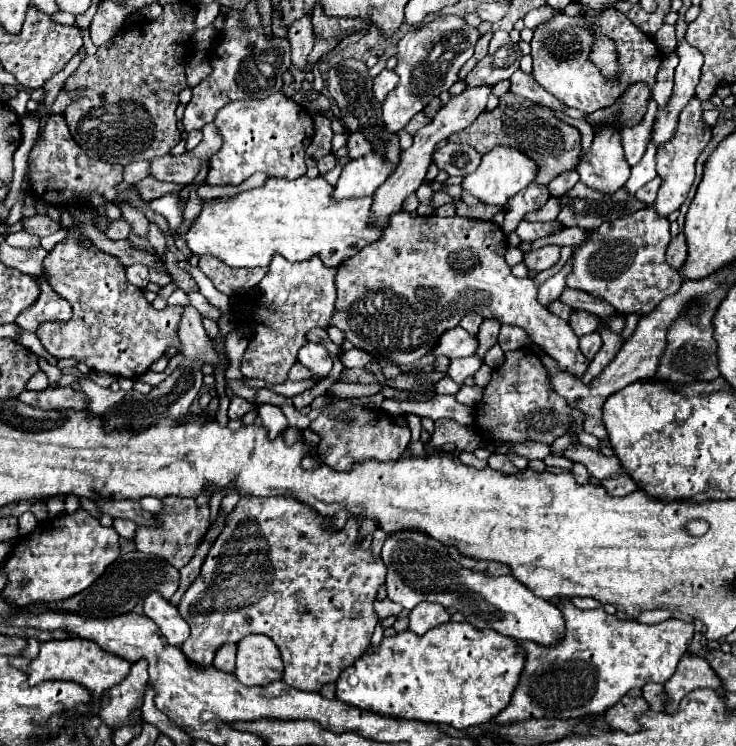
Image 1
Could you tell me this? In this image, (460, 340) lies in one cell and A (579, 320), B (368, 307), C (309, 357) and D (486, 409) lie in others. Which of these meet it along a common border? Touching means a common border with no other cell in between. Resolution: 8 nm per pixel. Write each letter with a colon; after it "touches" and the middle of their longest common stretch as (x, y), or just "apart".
A: apart
B: touches (441, 336)
C: apart
D: apart

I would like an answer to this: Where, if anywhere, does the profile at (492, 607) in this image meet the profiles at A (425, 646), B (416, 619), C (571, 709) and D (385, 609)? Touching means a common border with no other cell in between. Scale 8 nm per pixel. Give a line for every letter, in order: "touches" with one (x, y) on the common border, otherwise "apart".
A: touches (492, 630)
B: touches (430, 602)
C: touches (554, 644)
D: touches (395, 602)

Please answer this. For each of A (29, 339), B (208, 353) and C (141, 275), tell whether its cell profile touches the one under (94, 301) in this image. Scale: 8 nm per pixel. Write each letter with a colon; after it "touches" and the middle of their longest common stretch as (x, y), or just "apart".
A: touches (45, 348)
B: touches (178, 322)
C: touches (130, 282)

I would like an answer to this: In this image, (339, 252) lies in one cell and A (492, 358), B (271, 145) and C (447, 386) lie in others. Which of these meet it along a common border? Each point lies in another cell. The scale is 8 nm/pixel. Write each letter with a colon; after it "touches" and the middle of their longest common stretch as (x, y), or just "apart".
A: apart
B: touches (288, 178)
C: apart

